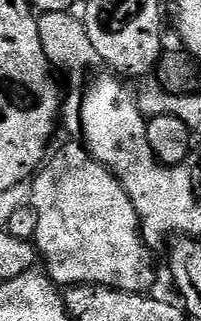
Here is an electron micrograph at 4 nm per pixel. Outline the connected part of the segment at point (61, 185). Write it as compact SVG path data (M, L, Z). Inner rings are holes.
M83 143L64 144L54 152L30 184L30 204L38 216L34 243L48 279L57 286L101 284L107 288L120 288L123 292L151 293L156 268L148 253L151 252L149 245L144 243L134 202L130 202L124 187L92 157Z

